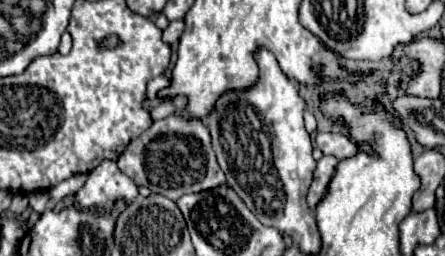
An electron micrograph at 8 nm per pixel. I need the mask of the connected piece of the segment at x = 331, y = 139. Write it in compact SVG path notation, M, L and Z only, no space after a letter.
M318 132L316 134L316 144L322 150L322 154L332 154L338 160L354 156L360 148L354 142L350 142L344 134L322 134L322 132Z

